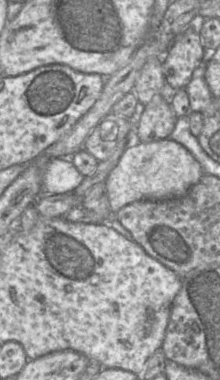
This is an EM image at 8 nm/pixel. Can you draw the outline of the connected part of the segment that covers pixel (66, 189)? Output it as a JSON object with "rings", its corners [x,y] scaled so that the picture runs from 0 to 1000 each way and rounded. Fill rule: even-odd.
{"rings":[[[327,411],[227,416],[191,466],[191,511],[259,513],[332,505],[377,463],[323,426]]]}

